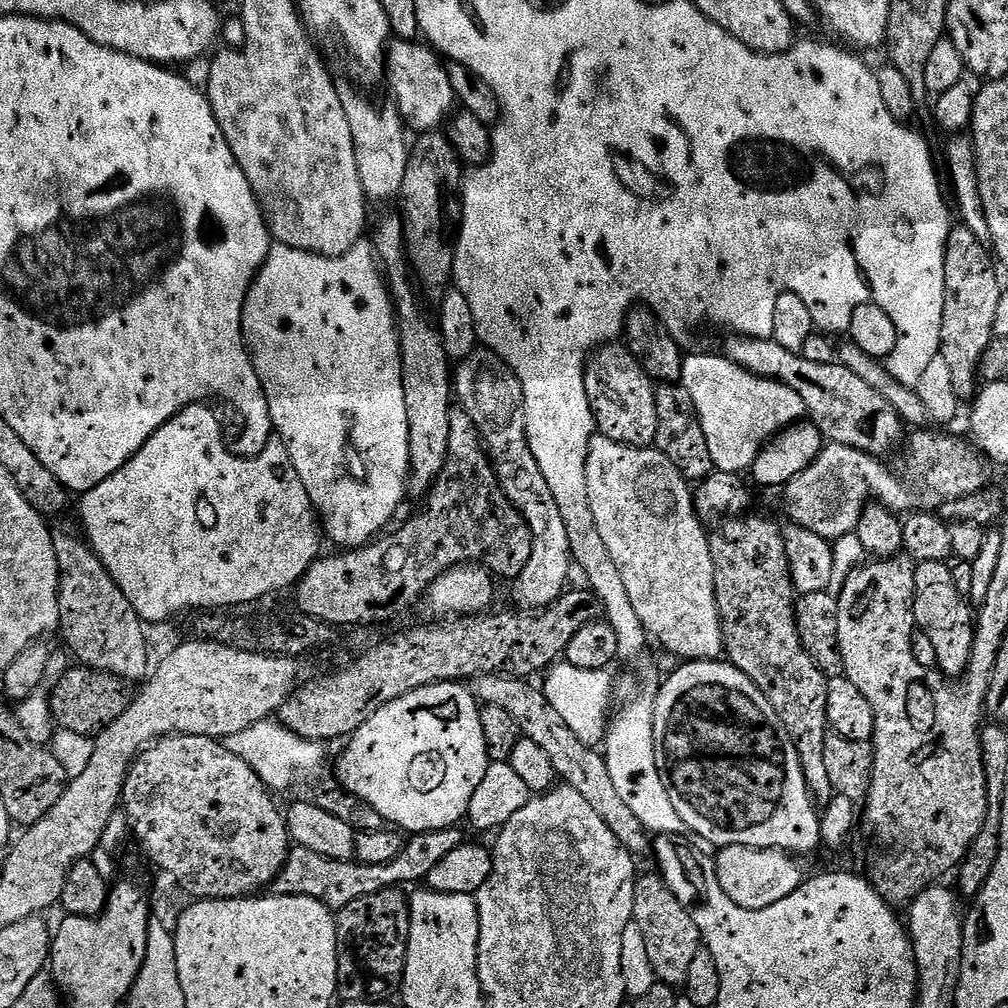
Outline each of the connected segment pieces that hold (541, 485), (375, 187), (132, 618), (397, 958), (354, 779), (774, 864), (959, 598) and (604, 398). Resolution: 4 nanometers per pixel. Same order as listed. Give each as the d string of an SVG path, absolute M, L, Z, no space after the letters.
M480 346L455 365L454 396L459 407L471 414L502 490L532 529L530 558L514 580L516 600L520 603L517 605L524 610L544 608L564 595L569 587L568 574L574 568L574 561L570 534L566 534L560 504L542 474L542 466L538 466L538 458L534 458L528 445L522 382L499 354Z
M341 83L339 85L340 97L342 98L342 106L346 110L346 118L350 122L350 134L354 134L354 150L358 154L358 172L362 174L362 186L364 187L364 193L368 195L369 201L376 202L376 200L388 200L391 198L399 197L400 187L402 186L402 178L406 178L406 162L408 161L408 149L410 147L409 137L404 137L406 133L406 121L403 116L395 107L389 106L389 108L379 108L372 100L367 100L364 96L359 96L354 89L348 84Z
M56 530L52 533L60 567L59 631L68 639L66 644L71 655L87 667L98 672L113 672L129 681L143 681L150 672L145 621L133 610L132 603L116 585L115 578L109 574L91 543L77 532Z
M399 887L382 888L362 898L354 898L336 916L336 937L338 938L339 995L349 1002L357 1000L379 1001L379 996L388 996L404 983L404 967L408 961L408 939L412 925L412 909L409 897L403 896Z
M445 682L427 684L421 688L410 690L405 696L399 696L386 706L382 706L358 731L353 732L350 739L345 743L349 744L345 746L344 753L340 756L340 765L336 768L337 774L340 775L339 783L346 791L352 792L358 798L365 800L370 806L374 806L374 810L378 810L378 814L382 814L389 825L395 826L405 833L429 832L430 830L442 830L459 825L461 823L459 820L463 821L467 817L470 798L474 798L474 790L478 790L482 778L486 778L490 757L486 746L486 734L482 730L481 705L478 703L473 689L471 687L463 688L464 686L460 682Z
M729 844L721 849L714 856L716 873L721 886L738 904L756 908L774 906L774 902L782 902L782 898L794 894L806 879L806 873L796 861L799 859L791 852L779 848L752 848L748 844Z
M921 561L913 569L913 608L917 627L927 633L933 648L934 660L949 677L956 678L967 671L972 660L973 642L976 640L975 617L971 603L962 596L958 582L947 561Z
M620 342L605 344L591 353L584 370L586 390L592 403L592 412L596 415L596 427L605 436L621 440L624 444L648 446L655 441L658 434L657 385L652 376L644 369L639 356L631 348Z

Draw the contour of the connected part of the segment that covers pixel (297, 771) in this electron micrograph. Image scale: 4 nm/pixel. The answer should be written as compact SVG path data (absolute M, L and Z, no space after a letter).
M276 718L246 726L244 730L238 730L233 736L227 737L226 743L234 754L241 756L257 772L263 784L277 793L294 787L299 780L308 780L318 775L324 768L325 745L292 732Z

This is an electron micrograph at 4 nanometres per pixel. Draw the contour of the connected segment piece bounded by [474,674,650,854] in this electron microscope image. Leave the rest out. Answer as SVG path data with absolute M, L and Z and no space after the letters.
M480 674L475 677L474 692L484 704L502 706L510 710L510 714L514 714L514 718L520 723L523 735L527 739L538 742L538 746L542 746L542 750L550 754L559 775L569 776L572 779L569 781L596 807L598 814L602 814L602 818L614 830L616 837L627 846L629 852L639 854L647 848L649 851L650 836L648 840L649 833L646 831L646 826L640 821L638 814L634 814L634 810L626 806L622 794L618 794L618 789L614 786L614 778L610 778L610 770L606 766L603 755L593 745L582 742L582 738L574 734L574 730L570 730L562 714L558 714L558 710L537 685L535 688L532 682L515 674Z

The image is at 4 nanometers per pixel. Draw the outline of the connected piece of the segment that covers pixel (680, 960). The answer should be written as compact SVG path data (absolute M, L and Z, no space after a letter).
M659 874L641 875L636 881L636 897L632 911L634 923L642 926L642 935L646 938L650 962L654 962L657 981L673 986L680 986L687 978L700 948L702 952L702 937L695 915L690 911L689 905L687 908L680 900L683 899L672 891L671 885Z

